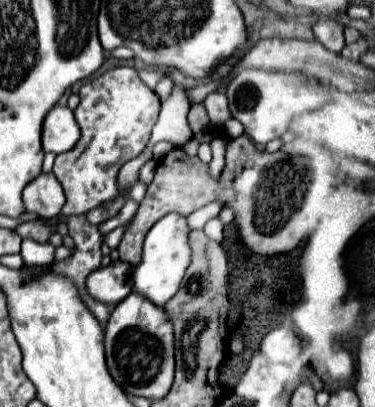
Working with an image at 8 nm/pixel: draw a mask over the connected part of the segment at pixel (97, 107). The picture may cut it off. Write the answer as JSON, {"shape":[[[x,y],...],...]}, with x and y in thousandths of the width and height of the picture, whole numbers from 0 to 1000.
{"shape":[[[315,162],[277,177],[272,187],[224,206],[208,231],[213,256],[197,280],[219,314],[219,339],[192,369],[149,383],[139,418],[149,437],[160,437],[160,452],[176,472],[165,531],[229,526],[272,496],[312,484],[315,413],[384,369],[427,275],[427,246],[411,236],[411,221],[400,221],[373,197],[368,177],[341,162]]]}

